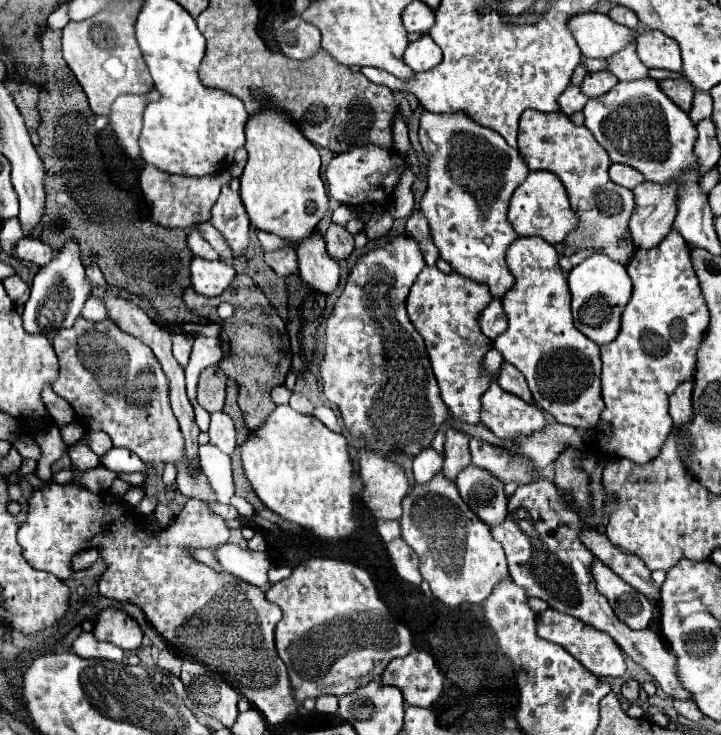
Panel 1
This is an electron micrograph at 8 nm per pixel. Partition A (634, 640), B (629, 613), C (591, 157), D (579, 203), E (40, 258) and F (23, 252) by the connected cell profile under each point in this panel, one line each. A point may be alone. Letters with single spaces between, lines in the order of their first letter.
A
B
C D
E F

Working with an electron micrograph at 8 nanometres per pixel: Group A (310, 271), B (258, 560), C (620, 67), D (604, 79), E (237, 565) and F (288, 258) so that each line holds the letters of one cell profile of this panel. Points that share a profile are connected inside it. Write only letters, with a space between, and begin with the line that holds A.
A
B E
C
D
F

